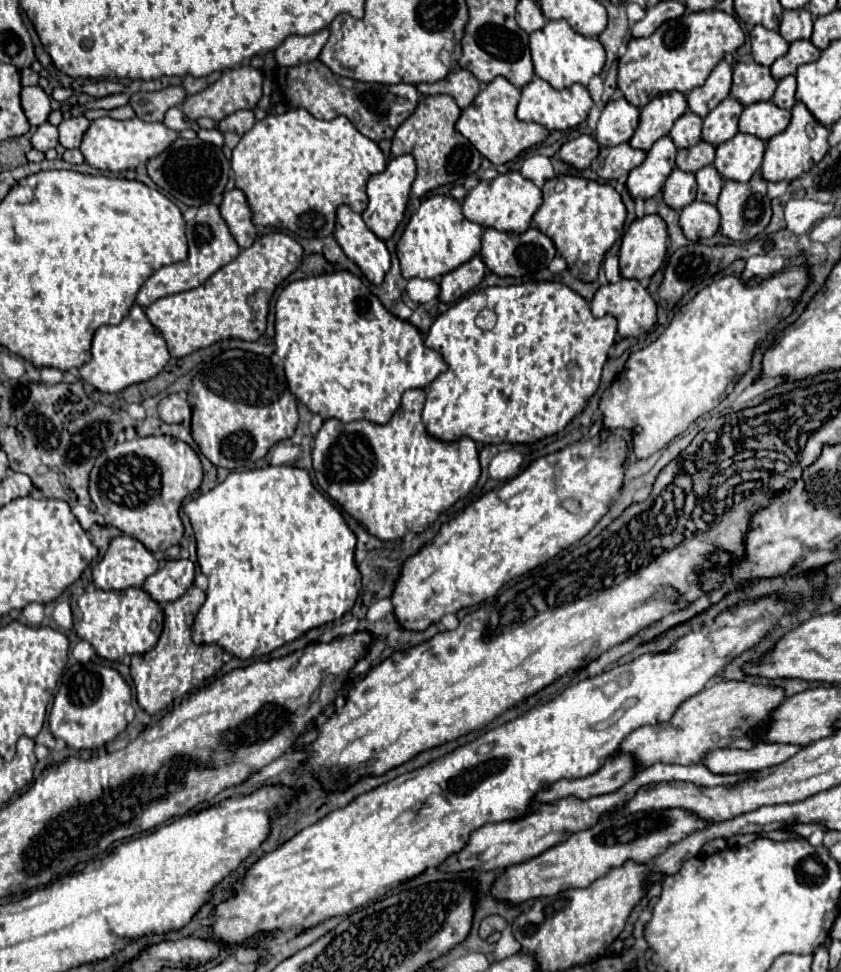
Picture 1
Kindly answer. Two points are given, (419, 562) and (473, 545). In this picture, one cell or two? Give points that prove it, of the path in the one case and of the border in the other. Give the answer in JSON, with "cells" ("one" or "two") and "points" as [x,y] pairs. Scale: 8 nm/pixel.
{"cells":"one","points":[[431,549],[440,561],[471,541]]}

